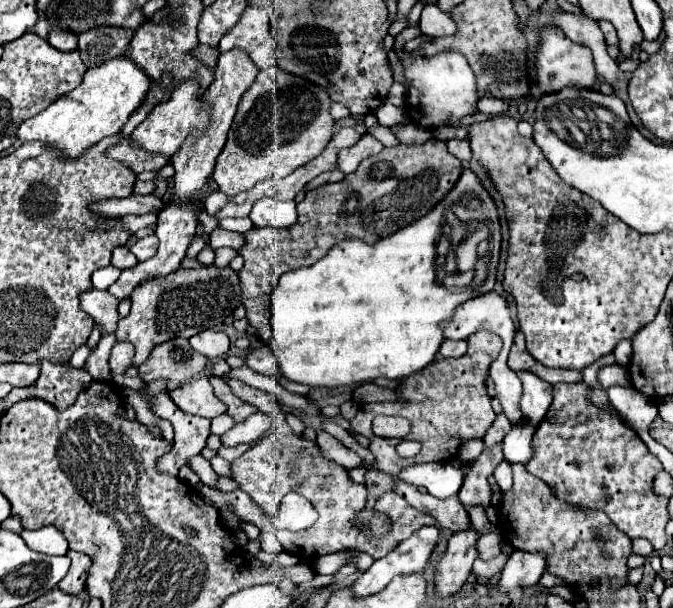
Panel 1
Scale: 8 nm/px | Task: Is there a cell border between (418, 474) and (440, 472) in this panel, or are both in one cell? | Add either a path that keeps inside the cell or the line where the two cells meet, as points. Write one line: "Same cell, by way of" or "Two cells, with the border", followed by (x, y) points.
Same cell, by way of (429, 474)

